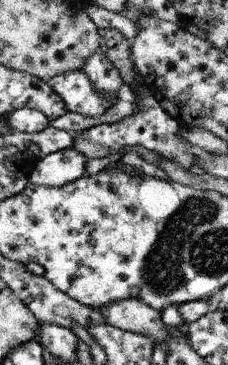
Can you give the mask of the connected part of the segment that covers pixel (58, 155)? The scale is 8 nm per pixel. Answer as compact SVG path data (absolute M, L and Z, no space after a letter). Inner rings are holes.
M74 146L46 155L31 172L31 183L59 187L79 179L85 173L87 157Z

